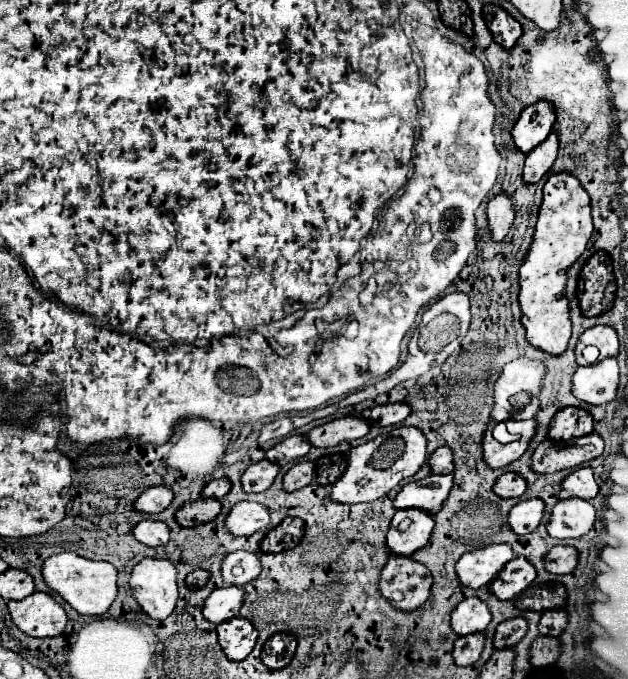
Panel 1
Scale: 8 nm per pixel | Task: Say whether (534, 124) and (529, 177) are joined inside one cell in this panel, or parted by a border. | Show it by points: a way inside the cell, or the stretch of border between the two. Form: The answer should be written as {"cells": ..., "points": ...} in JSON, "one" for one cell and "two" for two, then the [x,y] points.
{"cells":"two","points":[[527,155],[552,133]]}

